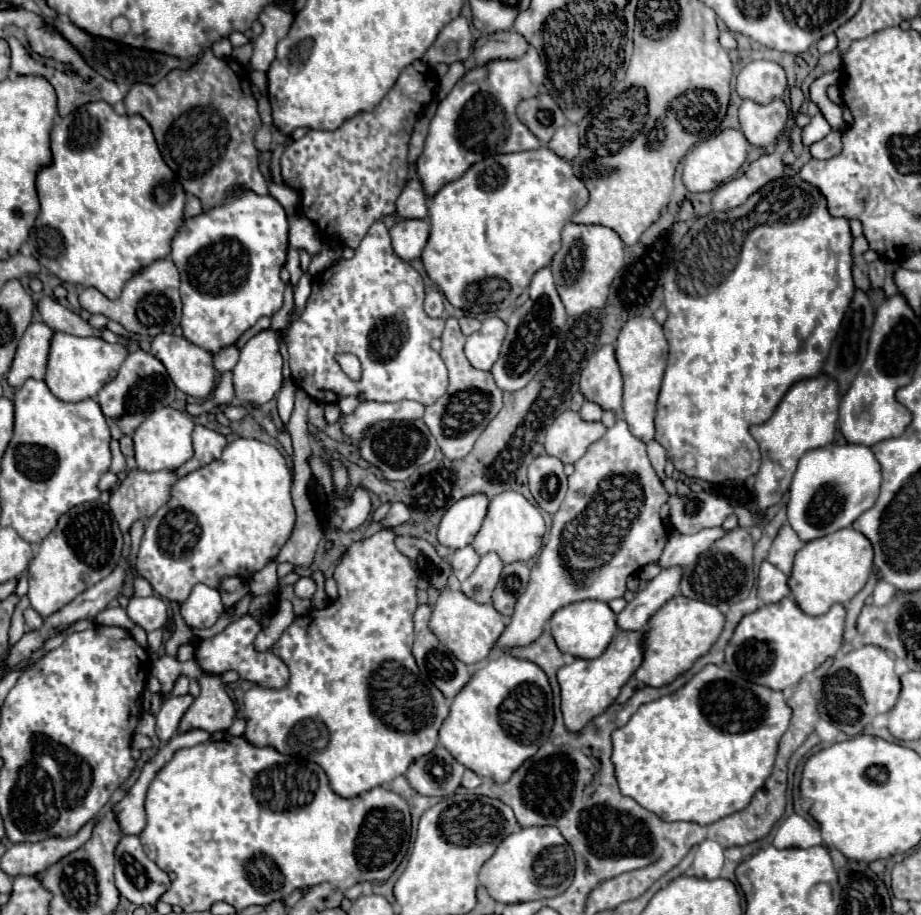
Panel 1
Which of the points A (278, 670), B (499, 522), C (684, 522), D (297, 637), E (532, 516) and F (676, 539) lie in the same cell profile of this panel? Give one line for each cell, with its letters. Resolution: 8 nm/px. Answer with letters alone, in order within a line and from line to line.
A
B E
C
D
F

